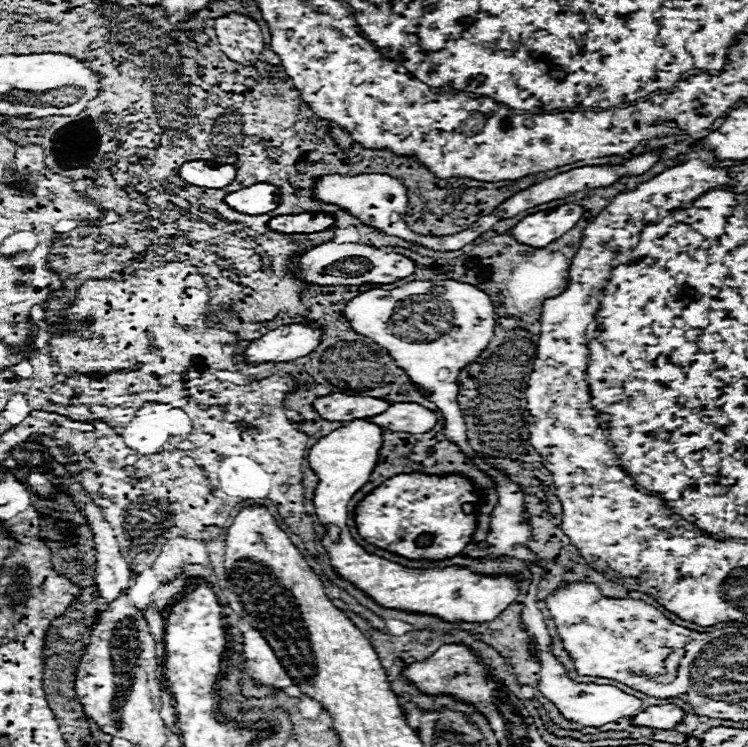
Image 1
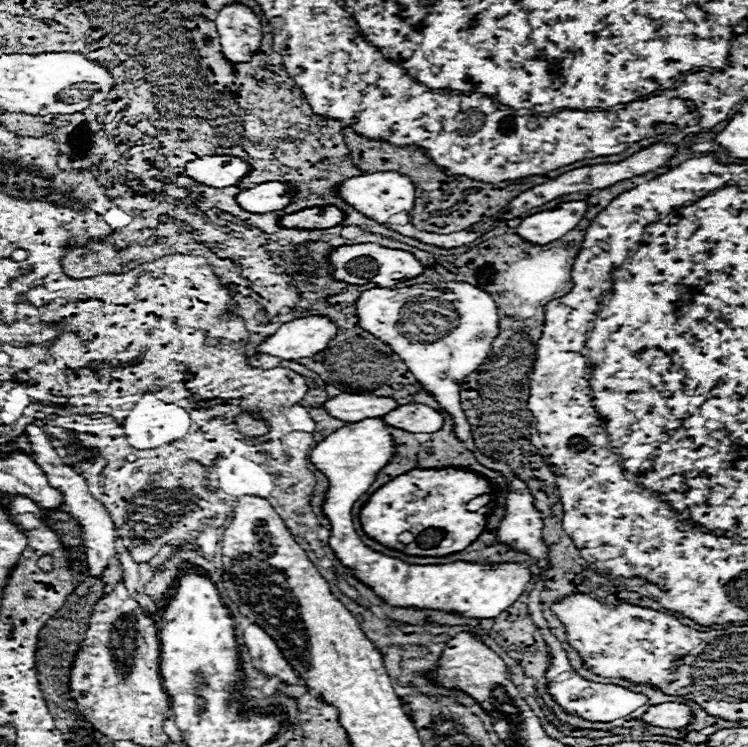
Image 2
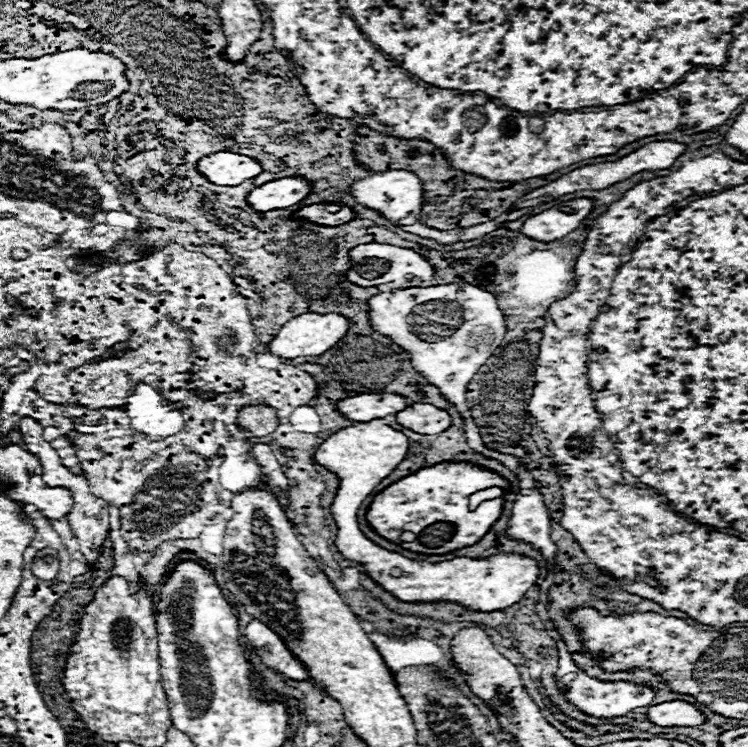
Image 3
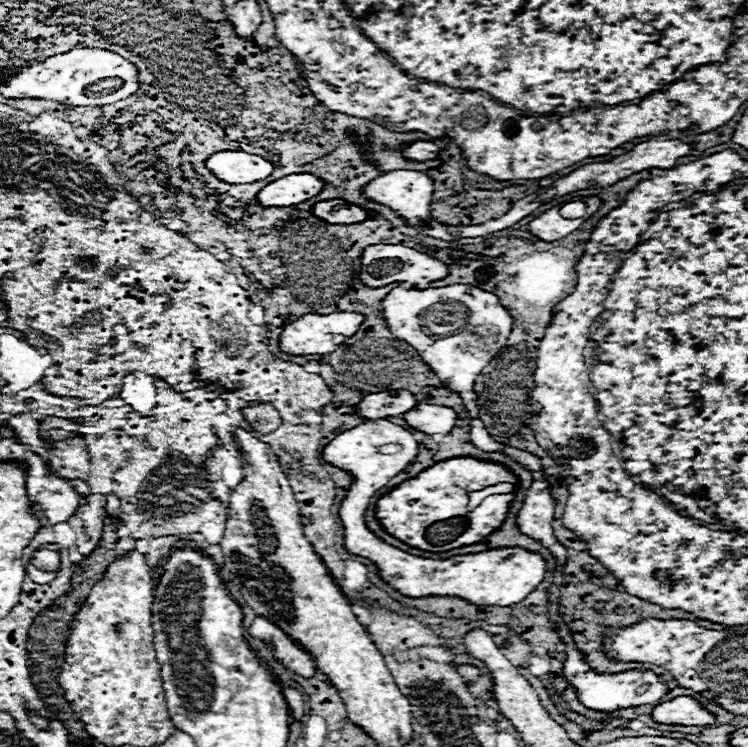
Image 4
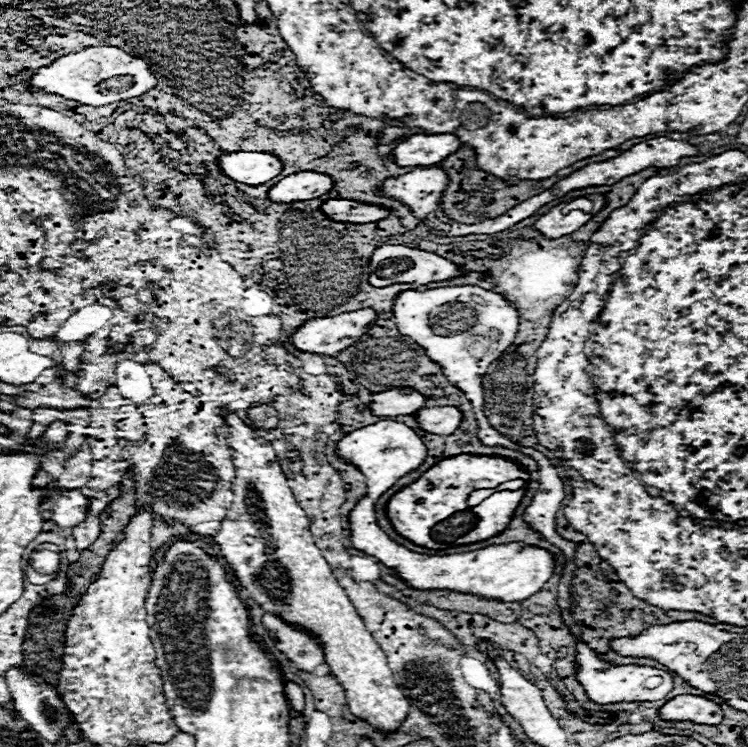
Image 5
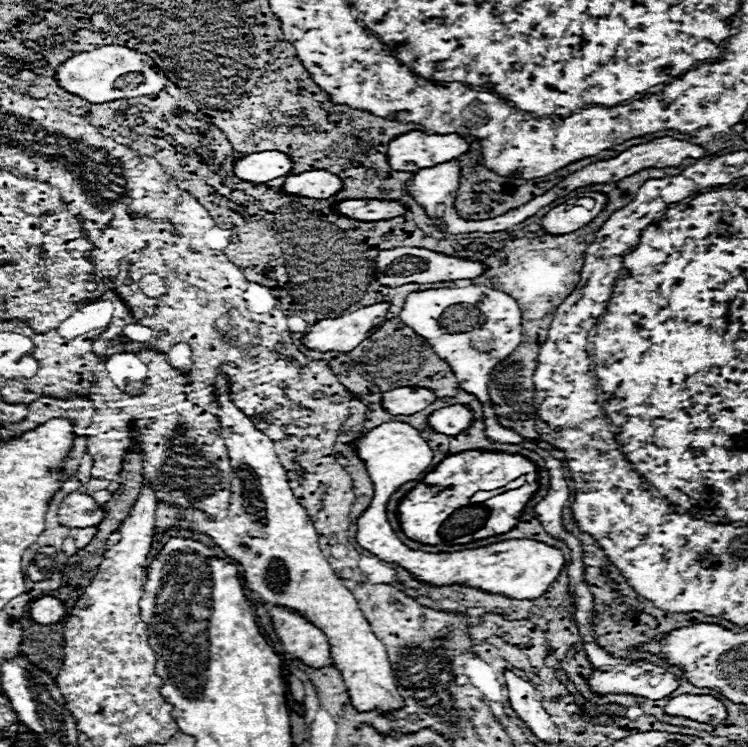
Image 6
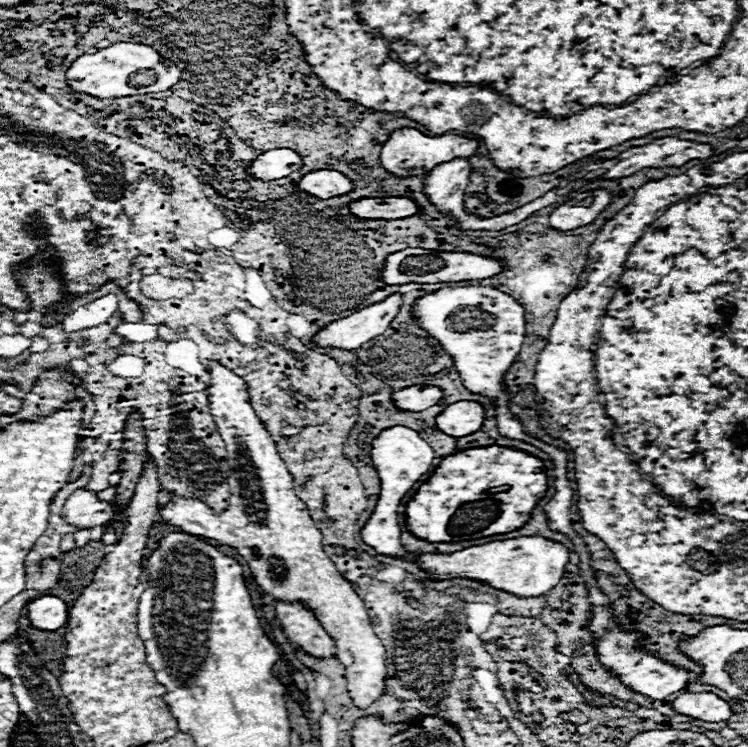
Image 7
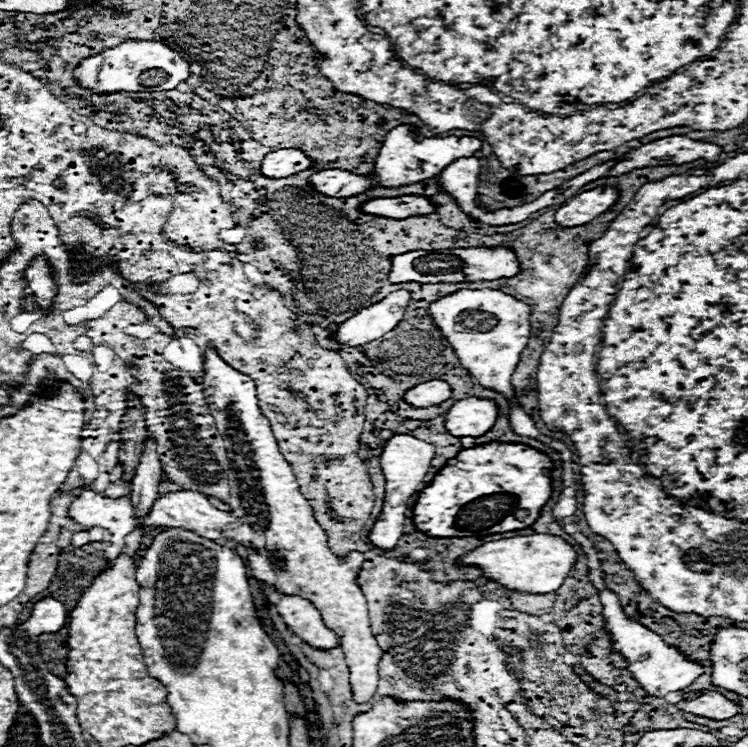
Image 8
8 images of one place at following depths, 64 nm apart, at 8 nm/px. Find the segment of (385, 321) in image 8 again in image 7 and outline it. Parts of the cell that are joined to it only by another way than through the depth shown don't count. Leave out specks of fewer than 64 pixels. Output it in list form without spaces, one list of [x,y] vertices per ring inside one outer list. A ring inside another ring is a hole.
[[[392,294],[386,300],[366,306],[346,318],[324,324],[312,338],[320,348],[356,350],[364,342],[380,336],[394,320],[400,308],[400,294]]]

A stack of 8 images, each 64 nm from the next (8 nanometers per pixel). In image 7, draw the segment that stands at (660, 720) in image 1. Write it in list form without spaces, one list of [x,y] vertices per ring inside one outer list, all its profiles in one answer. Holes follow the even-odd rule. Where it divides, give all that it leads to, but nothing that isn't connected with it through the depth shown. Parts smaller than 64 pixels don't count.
[[[686,692],[672,700],[672,710],[704,722],[724,722],[732,716],[730,706],[712,692]]]

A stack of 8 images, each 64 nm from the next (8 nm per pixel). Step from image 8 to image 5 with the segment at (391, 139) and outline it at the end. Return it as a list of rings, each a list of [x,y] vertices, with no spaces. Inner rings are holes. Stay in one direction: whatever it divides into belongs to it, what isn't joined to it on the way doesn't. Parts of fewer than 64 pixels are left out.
[[[440,134],[440,136],[410,136],[402,140],[394,148],[396,162],[400,166],[432,166],[444,160],[460,148],[460,140],[454,134]]]

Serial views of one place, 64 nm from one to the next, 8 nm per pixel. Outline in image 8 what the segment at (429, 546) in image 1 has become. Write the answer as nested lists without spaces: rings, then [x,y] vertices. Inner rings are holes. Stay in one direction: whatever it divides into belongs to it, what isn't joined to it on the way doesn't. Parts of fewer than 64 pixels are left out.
[[[482,444],[460,450],[412,506],[414,526],[430,538],[470,538],[528,528],[552,494],[552,460],[522,444]]]

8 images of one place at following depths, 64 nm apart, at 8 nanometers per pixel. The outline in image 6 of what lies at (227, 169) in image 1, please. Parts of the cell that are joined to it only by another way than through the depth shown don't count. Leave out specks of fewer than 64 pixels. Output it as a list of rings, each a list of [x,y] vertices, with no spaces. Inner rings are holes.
[[[276,150],[266,152],[254,152],[254,154],[242,154],[234,160],[234,174],[240,180],[260,184],[274,180],[278,176],[284,176],[292,170],[292,160]]]

